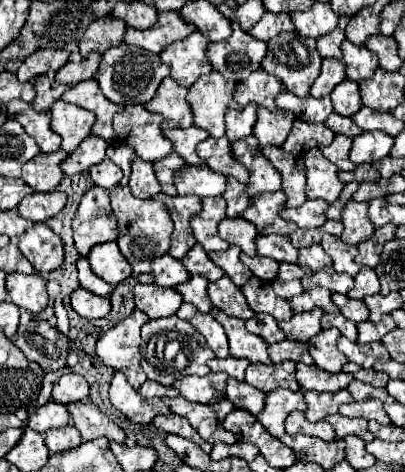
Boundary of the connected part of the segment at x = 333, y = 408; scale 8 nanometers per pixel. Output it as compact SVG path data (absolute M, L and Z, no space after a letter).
M347 389L335 391L335 393L315 393L315 391L305 391L305 401L307 401L307 411L305 417L309 421L319 421L325 419L327 415L337 413L339 405L351 403L351 395Z

